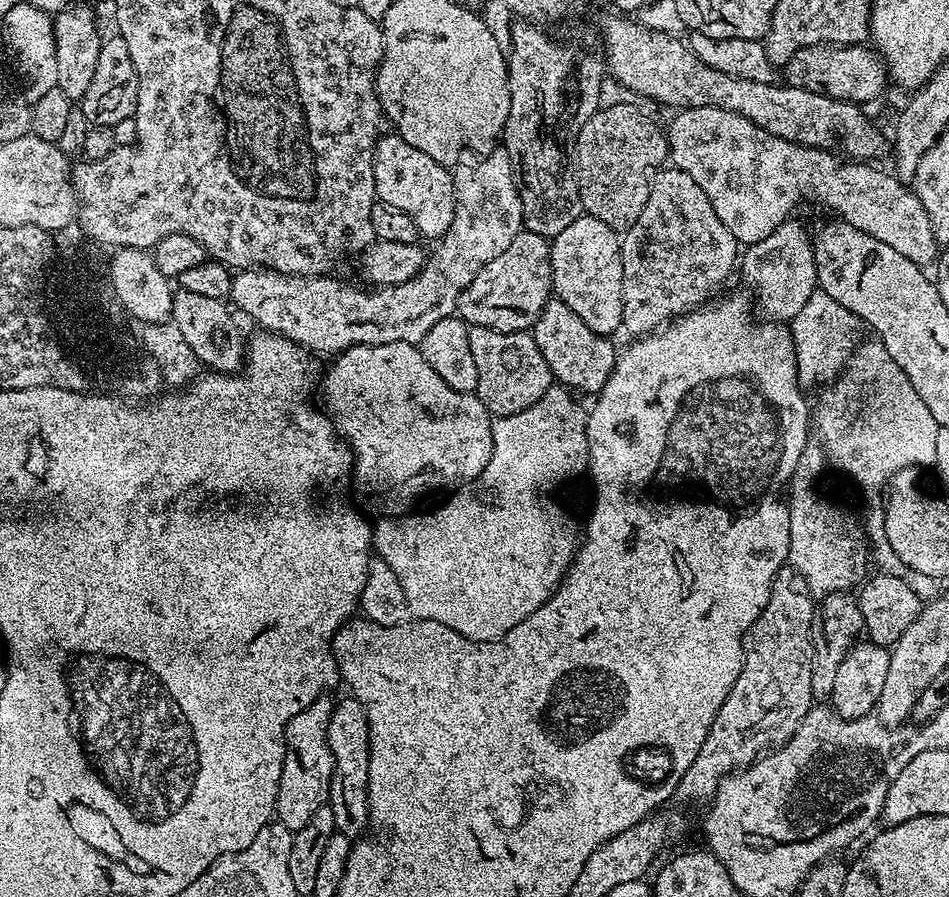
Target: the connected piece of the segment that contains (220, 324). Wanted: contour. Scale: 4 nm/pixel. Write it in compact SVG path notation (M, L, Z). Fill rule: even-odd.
M177 291L172 298L170 320L178 326L187 345L193 350L205 369L236 374L246 360L246 340L236 329L236 320L228 313L229 305L224 300L202 298L202 294Z

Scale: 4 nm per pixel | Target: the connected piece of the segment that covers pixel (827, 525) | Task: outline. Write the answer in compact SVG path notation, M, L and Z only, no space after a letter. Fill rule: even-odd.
M809 443L798 458L798 466L786 489L786 503L790 514L790 550L788 564L806 582L813 597L823 598L836 592L847 593L863 585L870 560L870 540L863 523L856 521L852 512L847 512L840 504L827 500L816 489L816 479L826 469L826 457L819 443Z

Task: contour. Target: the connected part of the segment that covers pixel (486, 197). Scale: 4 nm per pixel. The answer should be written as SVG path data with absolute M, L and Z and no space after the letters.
M493 150L487 156L475 161L476 168L460 168L457 167L452 172L452 181L454 182L454 194L456 195L456 209L454 210L454 222L450 226L447 236L439 237L437 246L433 252L425 259L424 266L418 274L414 274L414 278L410 278L401 284L393 284L391 286L381 287L379 290L372 292L359 292L356 288L351 288L348 284L343 284L340 280L335 280L335 275L325 274L323 276L287 276L281 272L275 272L269 268L250 268L240 270L232 277L232 290L230 300L233 305L237 304L254 323L260 324L261 329L276 333L277 336L285 336L288 340L295 341L296 344L303 345L304 348L311 350L313 353L332 352L331 354L339 354L345 348L353 348L359 344L385 344L386 342L406 342L407 344L419 345L420 341L426 337L427 331L430 330L436 322L446 319L457 311L460 295L466 290L466 286L470 286L470 282L474 282L474 274L478 274L478 270L482 270L482 266L486 266L486 262L494 262L494 258L498 258L498 254L506 251L506 246L510 246L510 242L514 242L514 238L524 228L524 211L522 210L522 198L520 197L520 188L518 187L518 176L514 171L514 161L507 151Z

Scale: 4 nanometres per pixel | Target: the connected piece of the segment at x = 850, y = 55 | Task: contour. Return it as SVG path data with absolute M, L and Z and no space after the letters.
M815 44L806 50L798 50L794 58L790 58L788 64L783 65L783 79L792 88L805 88L811 92L817 92L823 96L833 96L835 100L850 100L868 106L871 100L876 100L884 92L884 80L886 84L886 72L878 59L877 53L868 46L829 46Z

